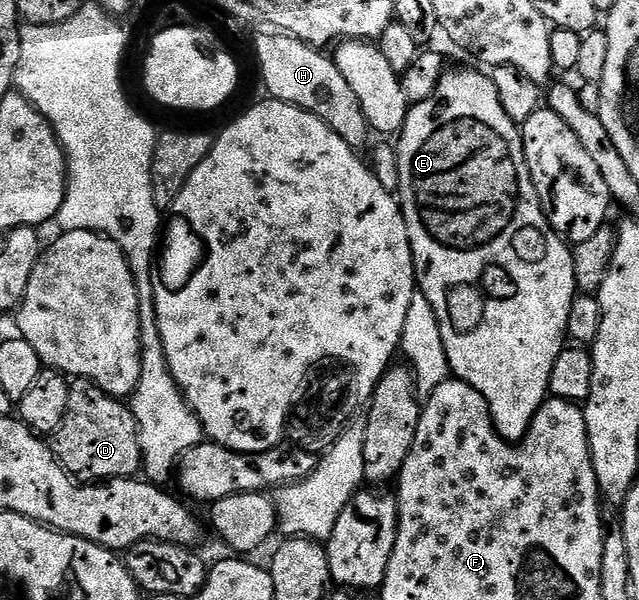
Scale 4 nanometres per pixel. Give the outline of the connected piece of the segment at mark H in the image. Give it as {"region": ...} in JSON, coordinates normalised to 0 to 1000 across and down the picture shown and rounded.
{"region":[[[443,62],[405,67],[405,90],[418,140],[423,140],[432,160],[474,173],[474,182],[507,200],[548,247],[567,248],[567,240],[577,228],[574,198],[565,183],[565,170],[559,170],[559,157],[552,157],[546,137],[540,137],[516,92],[485,73],[466,73],[462,67],[446,67]]]}

